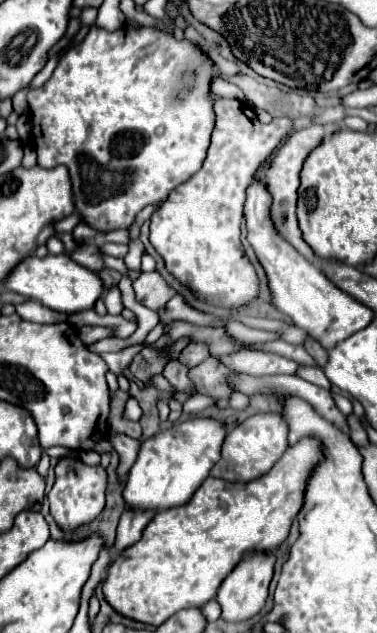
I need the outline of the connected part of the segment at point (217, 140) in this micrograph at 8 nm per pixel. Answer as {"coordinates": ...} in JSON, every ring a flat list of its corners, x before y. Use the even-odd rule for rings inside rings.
{"coordinates":[[216,99,214,103,216,113,216,127,212,133,212,145,208,149,208,157,194,177,186,181,186,185,176,187,170,197,152,213,150,217,150,243,166,261,166,269,180,279,184,285,192,289,200,299,220,305,220,307,238,307,246,305,250,299,258,295,258,277,244,255,240,243,240,225,242,225,242,207,246,197,246,187,252,181,252,173,256,167,282,143,284,137,292,131,292,119,276,117,272,123,264,125,258,121,256,113,232,99]]}

